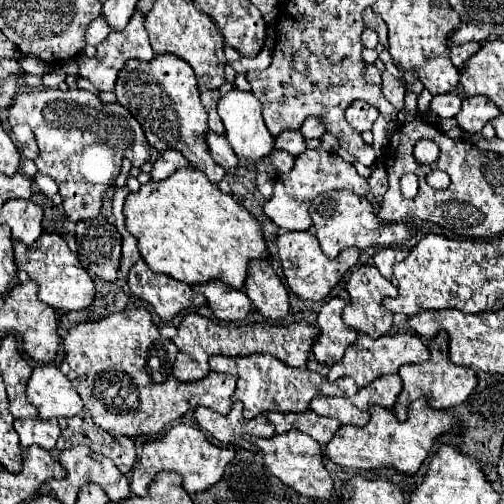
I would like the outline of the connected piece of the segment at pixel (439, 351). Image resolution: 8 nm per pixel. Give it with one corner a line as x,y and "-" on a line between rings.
439,332
433,340
429,340
429,350
431,350
431,358
423,364
409,364
409,366
401,366
399,368
399,376
403,380
403,390
395,402
393,412
397,414
399,420
407,418
407,408
413,400
427,396
433,408
453,408
461,402
465,402
469,398
469,394
475,390
477,386
477,372
473,368
467,366
457,366
451,362
449,358
449,336
447,332

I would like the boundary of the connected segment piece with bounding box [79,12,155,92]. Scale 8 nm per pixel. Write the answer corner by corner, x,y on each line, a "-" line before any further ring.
135,12
135,16
131,18
131,22
127,24
127,28
123,32
111,32
111,38
103,40
97,46
97,54
93,58
79,58
79,76
91,80
91,84
97,90
115,90
115,80
117,74
121,72
121,68
127,64
127,60
145,60
151,62
155,58
153,48
149,44
149,36
147,30
143,26
143,14

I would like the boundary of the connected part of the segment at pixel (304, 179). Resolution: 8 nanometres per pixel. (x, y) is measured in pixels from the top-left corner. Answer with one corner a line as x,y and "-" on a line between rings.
315,148
315,150
305,150
301,156
295,158
295,166
291,172
281,174
275,178
275,192
271,196
271,200
265,202
263,212
281,228
285,230
309,230
313,226
311,216
309,216
309,208
311,202
329,190
349,190
355,192
357,196
367,196
369,192
369,182
365,178
361,178
355,170
353,164
345,162
341,156
325,152
323,148

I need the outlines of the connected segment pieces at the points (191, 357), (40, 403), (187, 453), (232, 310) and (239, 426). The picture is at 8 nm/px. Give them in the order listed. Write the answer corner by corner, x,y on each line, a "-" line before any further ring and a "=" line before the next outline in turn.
187,314
179,328
177,336
173,338
173,344
179,348
173,376
179,382
195,382
207,376
207,360
213,354
221,356
251,356
251,354
271,354
273,358
281,360
287,366
305,366
313,348
313,342
317,338
319,330
305,322
293,322
289,326
275,326
275,324
253,324
253,326
221,326
215,324
201,314
=
41,364
33,368
27,382
27,400
39,410
41,420
75,416
83,408
71,380
65,378
55,364
=
175,424
159,440
151,440
141,446
139,462
131,474
131,492
135,496
145,496
149,490
149,484
155,480
155,476
165,470
173,470
173,472
181,474
183,486
191,494
201,492
201,490
209,490
213,484
217,484
223,478
223,472
233,458
235,458
233,448
219,448
219,446
211,444
199,428
187,426
187,424
=
211,280
209,284
197,284
193,288
207,298
209,308
221,322
239,322
245,320
251,312
251,302
247,300
247,294
229,288
219,280
=
241,402
233,404
229,416
221,416
221,414
207,410
207,408
197,408
195,420
197,420
201,430
205,430
213,440
217,440
221,444
241,440
245,434
261,436
261,438
273,438
275,436
275,428
273,428
273,424
267,422
265,416
245,420

